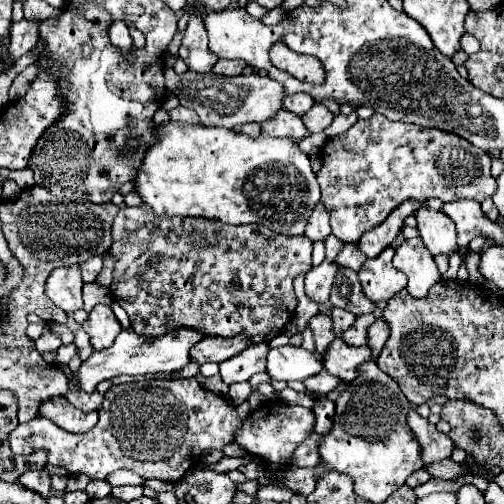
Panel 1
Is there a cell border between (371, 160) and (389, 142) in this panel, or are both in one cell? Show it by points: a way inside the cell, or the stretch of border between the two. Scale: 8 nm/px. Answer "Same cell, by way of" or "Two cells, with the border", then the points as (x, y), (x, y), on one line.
Same cell, by way of (378, 150)

